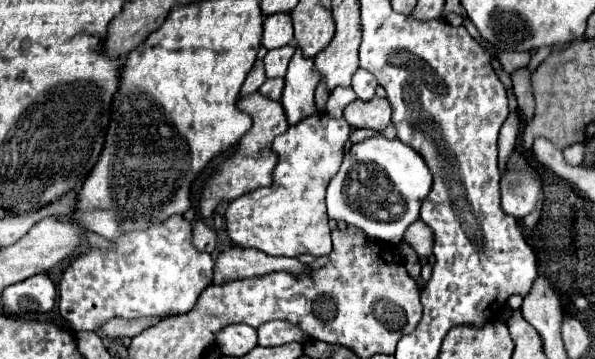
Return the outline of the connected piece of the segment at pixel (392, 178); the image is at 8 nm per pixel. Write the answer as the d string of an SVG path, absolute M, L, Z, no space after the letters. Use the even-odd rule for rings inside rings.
M382 134L368 138L364 142L352 144L352 148L344 154L344 162L338 170L338 174L330 180L328 184L328 194L326 194L326 206L328 206L328 216L334 220L344 220L350 226L360 228L366 236L384 240L390 244L398 244L404 238L406 228L420 218L420 206L424 198L428 196L432 188L432 174L424 162L424 158L404 142L388 140Z

